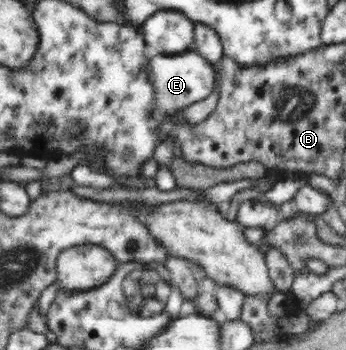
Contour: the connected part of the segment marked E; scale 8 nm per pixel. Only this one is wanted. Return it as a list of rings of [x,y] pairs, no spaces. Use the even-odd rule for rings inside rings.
[[[195,50],[173,53],[172,55],[153,55],[149,58],[147,72],[151,84],[156,89],[157,105],[171,119],[177,109],[205,100],[212,94],[215,76],[212,65]]]

